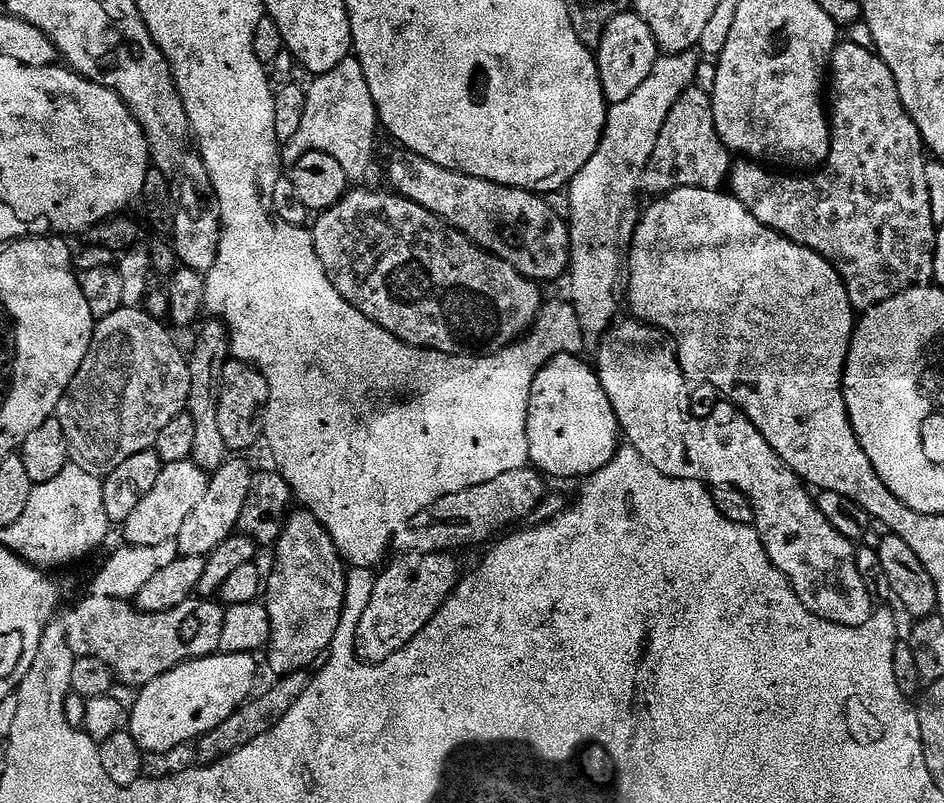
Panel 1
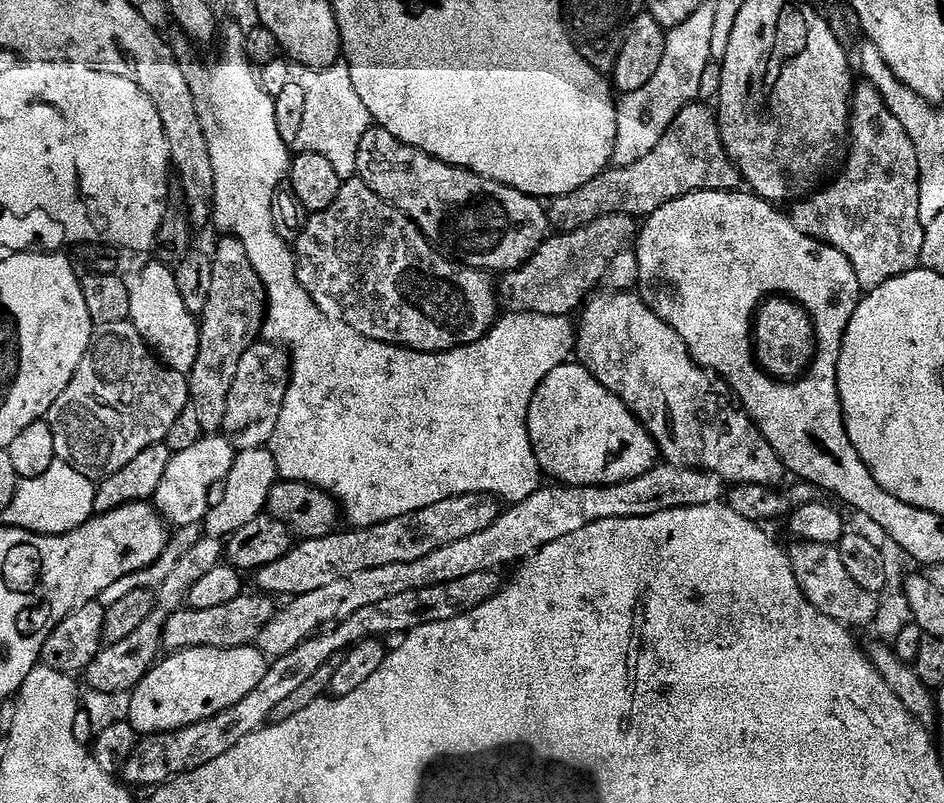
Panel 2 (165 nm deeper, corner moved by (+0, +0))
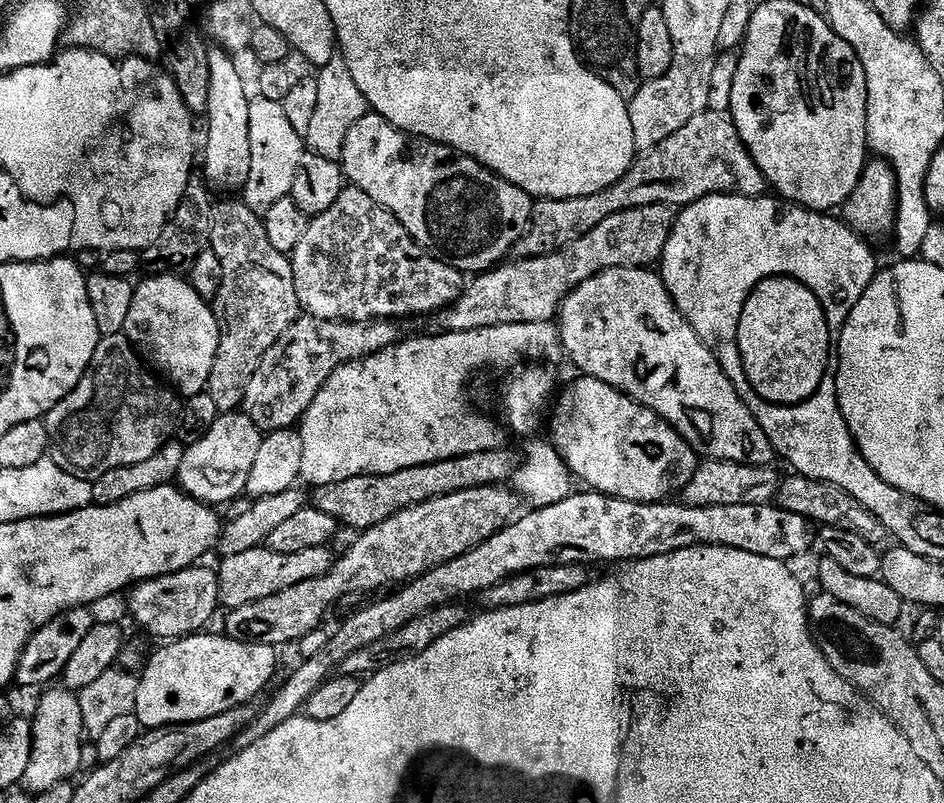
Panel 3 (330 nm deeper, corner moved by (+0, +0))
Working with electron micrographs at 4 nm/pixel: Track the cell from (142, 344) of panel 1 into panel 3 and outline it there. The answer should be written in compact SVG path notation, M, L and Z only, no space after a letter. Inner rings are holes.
M101 336L94 350L94 358L78 386L49 410L46 417L48 451L50 458L58 466L62 466L66 474L74 474L78 478L94 482L110 470L134 466L134 462L146 462L146 458L153 456L173 435L178 424L177 397L149 371L146 364L144 369L143 363L145 361L138 355L127 336Z

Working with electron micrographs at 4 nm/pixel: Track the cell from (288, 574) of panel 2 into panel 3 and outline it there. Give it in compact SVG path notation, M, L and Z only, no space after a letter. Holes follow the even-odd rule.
M261 546L246 550L246 554L225 556L219 561L220 568L216 572L221 605L228 610L238 606L250 606L250 602L270 598L270 594L278 594L282 590L290 590L290 586L298 586L298 582L310 582L310 578L320 578L332 569L332 551L331 547L327 547L298 550L298 554L278 554L267 546Z

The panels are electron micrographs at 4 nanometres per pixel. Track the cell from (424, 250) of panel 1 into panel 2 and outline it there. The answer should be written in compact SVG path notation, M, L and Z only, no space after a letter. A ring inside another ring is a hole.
M359 178L343 181L338 190L338 198L326 210L313 212L304 221L304 233L294 242L294 255L296 258L296 276L300 284L312 296L312 301L323 309L333 304L340 311L339 319L348 324L358 334L362 334L371 340L386 342L387 344L398 344L401 348L413 348L416 352L449 352L455 348L461 348L463 344L478 342L493 328L498 319L498 284L489 273L482 268L471 268L469 264L461 264L455 258L449 258L443 251L437 250L427 240L420 227L405 214L399 212L393 204L387 204L366 182Z

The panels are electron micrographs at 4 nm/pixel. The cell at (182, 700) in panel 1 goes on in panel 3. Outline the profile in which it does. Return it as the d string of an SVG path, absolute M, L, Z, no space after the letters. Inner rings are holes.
M197 634L195 636L186 636L178 640L165 643L152 656L152 661L144 668L144 673L139 673L138 679L138 698L136 699L136 711L134 715L140 719L140 727L144 730L154 728L170 728L174 724L189 724L198 722L206 718L214 718L214 714L226 714L226 710L242 708L253 703L252 699L267 686L272 680L272 675L276 672L276 652L277 649L270 644L250 644L243 640L231 640L229 636L217 634L217 636L208 636L209 634Z

